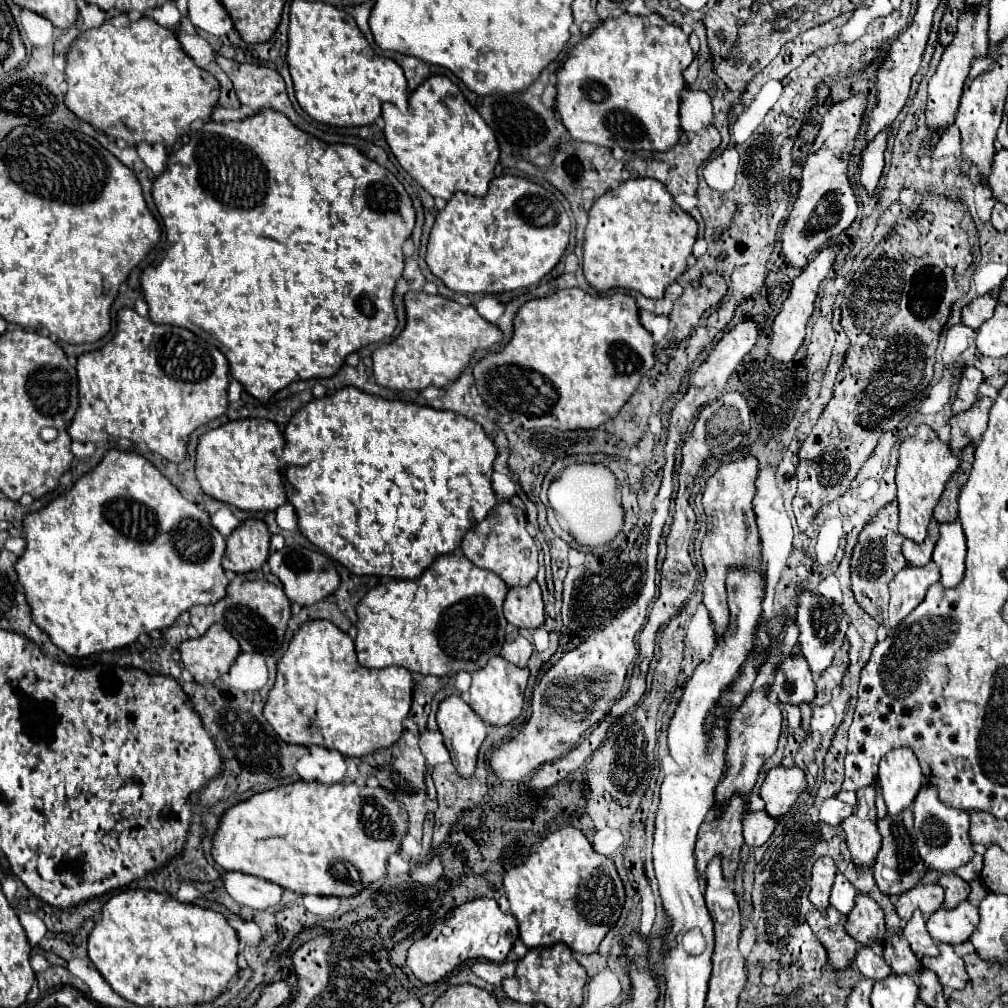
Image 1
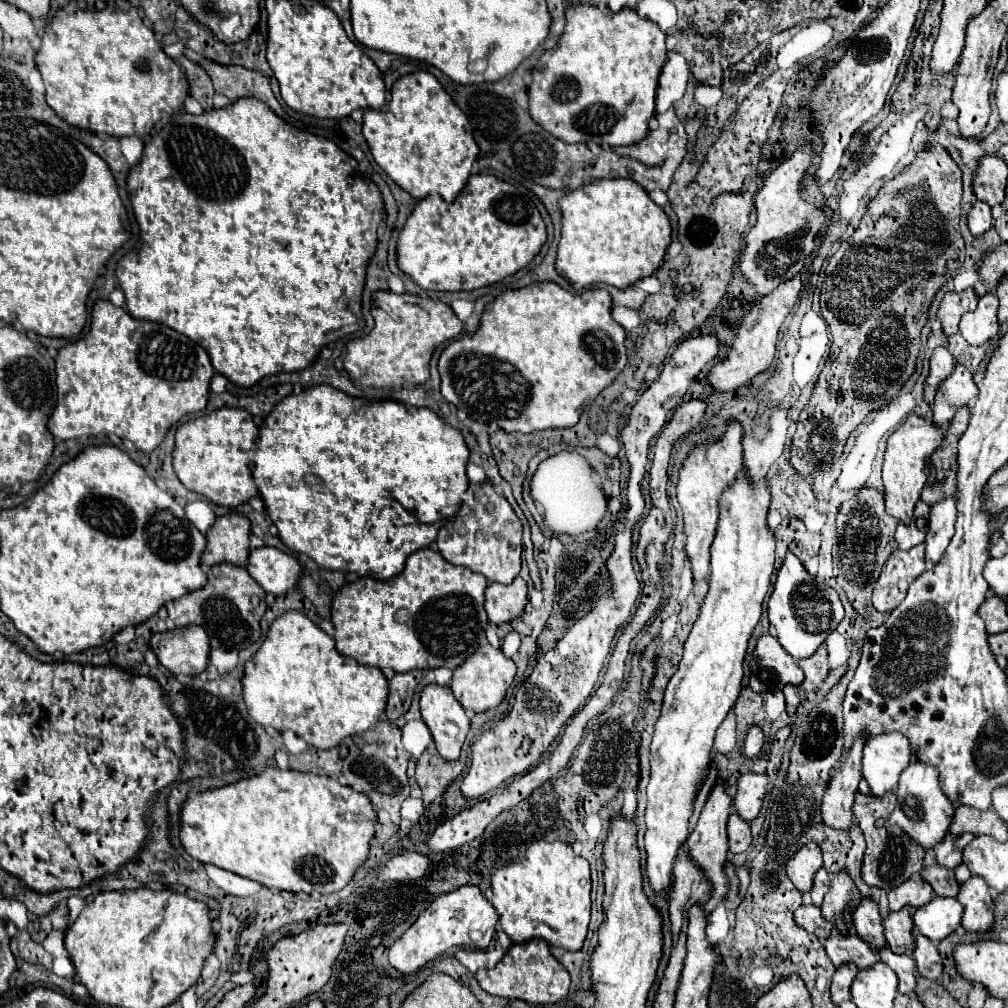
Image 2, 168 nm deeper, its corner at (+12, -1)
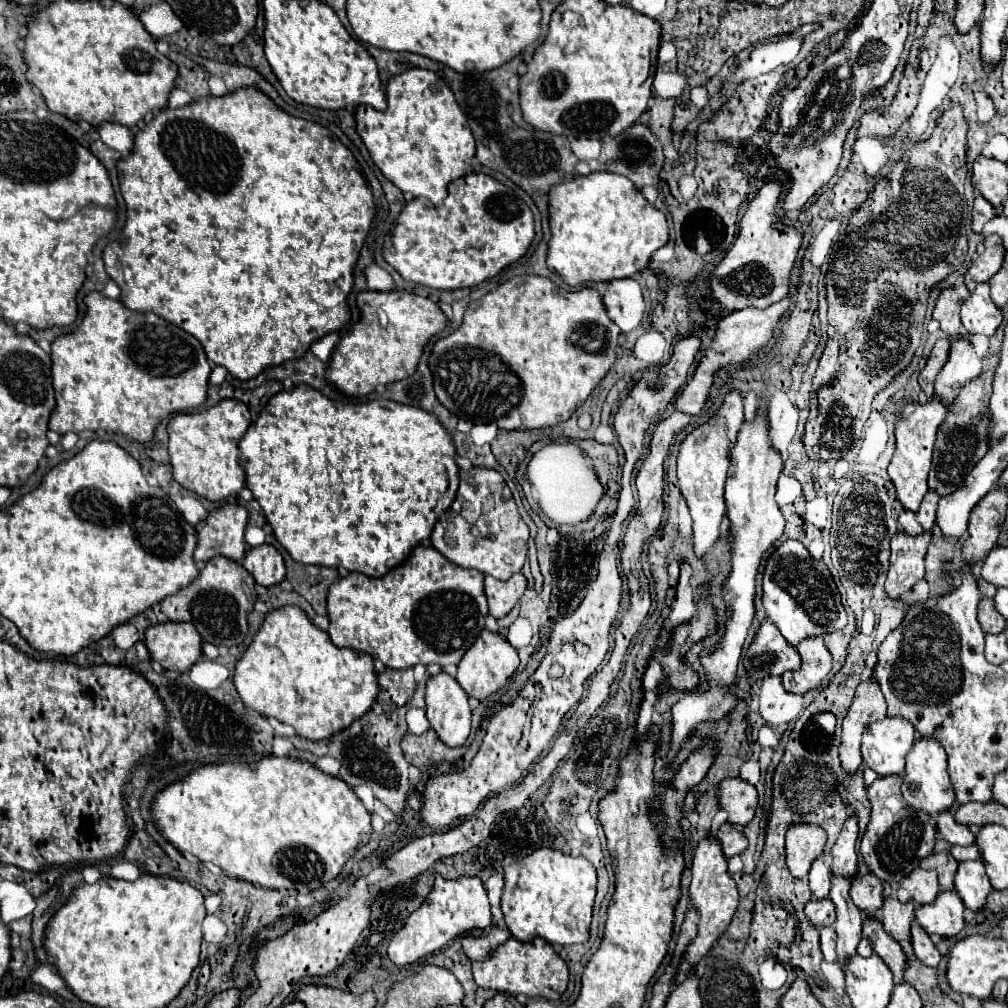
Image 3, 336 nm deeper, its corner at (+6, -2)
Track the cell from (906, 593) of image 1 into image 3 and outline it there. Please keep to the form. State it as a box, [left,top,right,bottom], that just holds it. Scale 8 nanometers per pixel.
[886,533,930,599]

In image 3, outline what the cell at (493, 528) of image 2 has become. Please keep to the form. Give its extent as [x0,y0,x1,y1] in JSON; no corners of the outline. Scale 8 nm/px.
[430,467,528,581]

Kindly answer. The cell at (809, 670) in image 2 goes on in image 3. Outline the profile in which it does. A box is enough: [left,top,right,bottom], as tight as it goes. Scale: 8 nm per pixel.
[792,637,832,693]

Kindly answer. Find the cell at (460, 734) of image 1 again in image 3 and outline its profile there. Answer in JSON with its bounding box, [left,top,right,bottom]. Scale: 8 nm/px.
[426,671,472,747]

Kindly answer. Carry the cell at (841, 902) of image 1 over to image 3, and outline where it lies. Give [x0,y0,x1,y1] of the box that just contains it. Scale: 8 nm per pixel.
[810,857,830,899]

